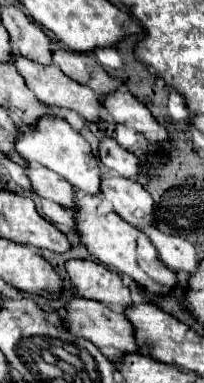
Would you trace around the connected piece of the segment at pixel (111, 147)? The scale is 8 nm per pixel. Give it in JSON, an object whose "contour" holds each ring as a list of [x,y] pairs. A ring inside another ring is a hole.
{"contour":[[[104,137],[100,141],[100,161],[106,165],[106,169],[122,177],[134,179],[138,175],[138,159],[124,147],[120,147],[112,137]]]}

